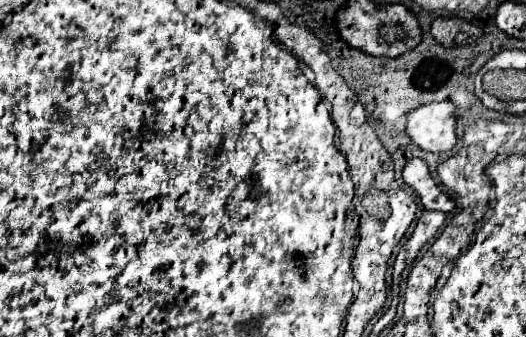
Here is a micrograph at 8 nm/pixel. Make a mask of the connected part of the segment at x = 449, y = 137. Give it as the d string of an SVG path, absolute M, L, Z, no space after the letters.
M430 102L406 114L406 132L416 146L428 152L448 152L456 144L454 104Z

